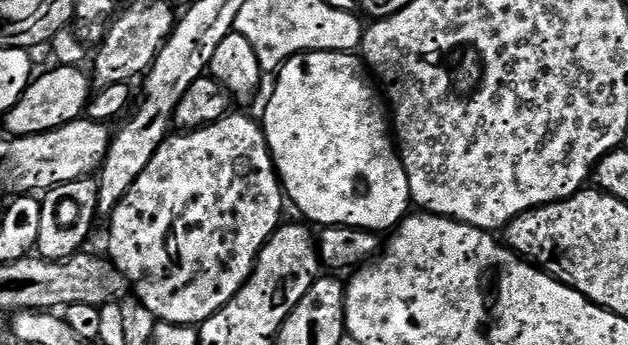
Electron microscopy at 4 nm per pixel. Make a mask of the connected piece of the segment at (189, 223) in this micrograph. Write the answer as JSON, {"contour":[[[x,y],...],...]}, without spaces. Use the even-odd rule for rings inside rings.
{"contour":[[[230,114],[224,116],[219,122],[209,124],[205,128],[194,128],[182,131],[180,134],[170,135],[155,150],[155,158],[147,162],[147,170],[135,178],[131,190],[127,190],[125,197],[115,206],[115,210],[108,217],[109,220],[109,252],[108,259],[125,276],[129,283],[132,295],[137,295],[137,300],[154,316],[154,321],[162,324],[184,324],[186,326],[200,326],[204,320],[211,318],[247,282],[247,278],[253,273],[253,264],[257,255],[261,253],[261,247],[273,237],[273,231],[280,228],[283,223],[281,211],[287,208],[287,197],[282,189],[281,180],[277,177],[277,167],[273,165],[273,155],[269,149],[269,143],[265,137],[264,127],[257,124],[249,116],[236,116]]]}

